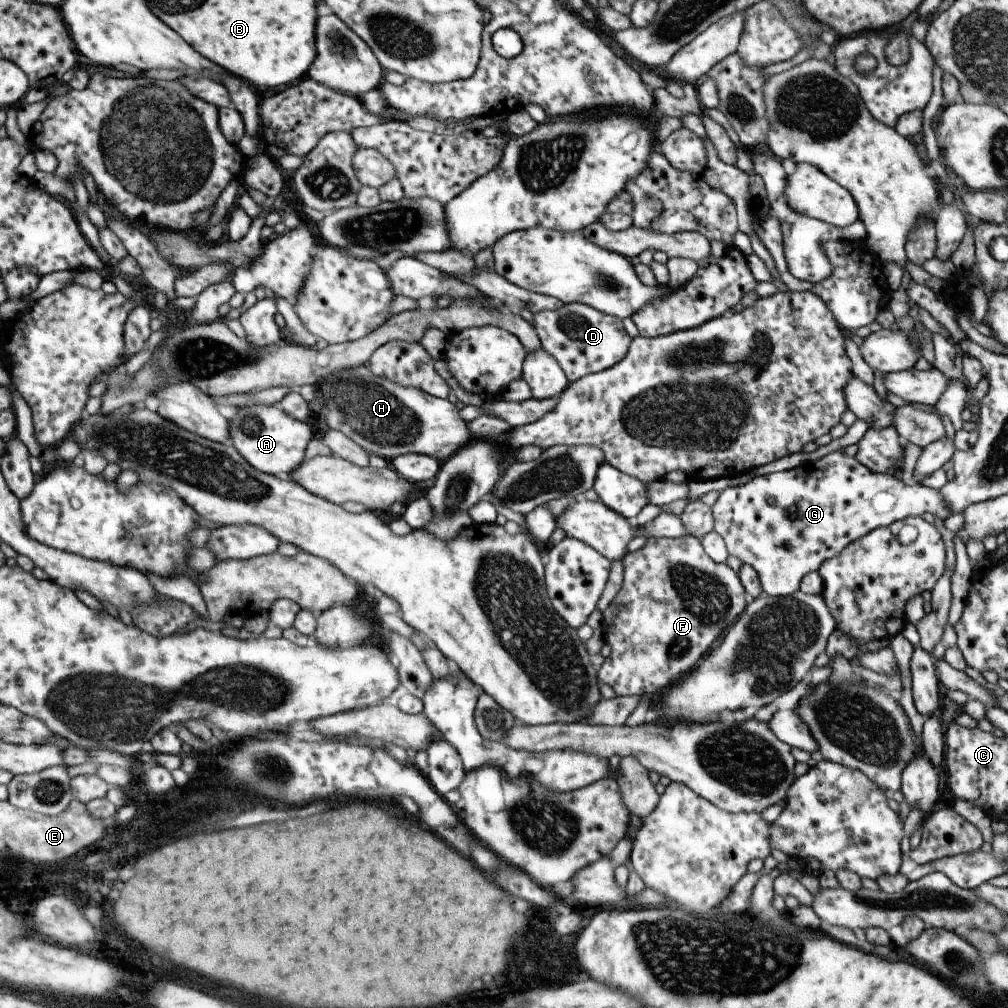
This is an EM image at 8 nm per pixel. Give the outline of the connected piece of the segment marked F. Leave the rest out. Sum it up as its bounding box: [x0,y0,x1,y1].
[597,535,746,697]

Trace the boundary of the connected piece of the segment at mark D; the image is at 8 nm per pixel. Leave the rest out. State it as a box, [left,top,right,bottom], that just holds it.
[532,303,634,383]

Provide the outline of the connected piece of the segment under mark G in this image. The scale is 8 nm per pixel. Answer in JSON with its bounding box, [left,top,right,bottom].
[712,451,952,597]

